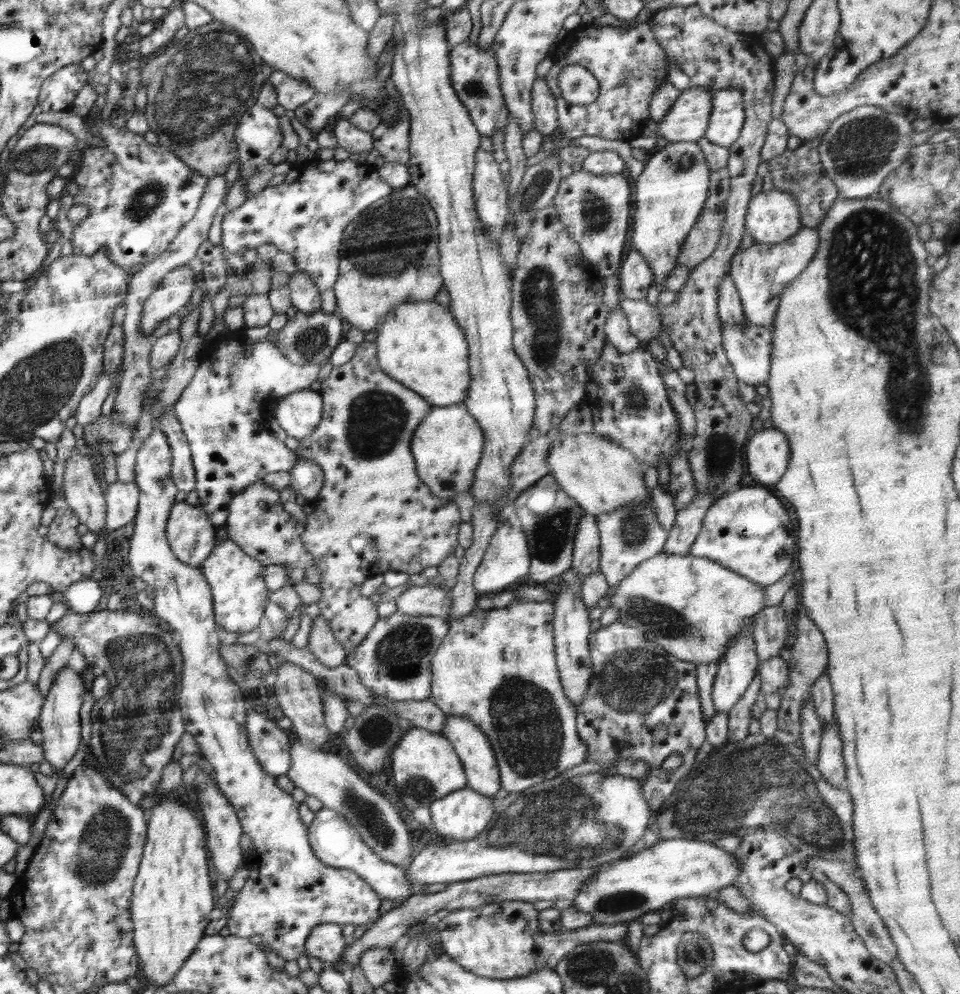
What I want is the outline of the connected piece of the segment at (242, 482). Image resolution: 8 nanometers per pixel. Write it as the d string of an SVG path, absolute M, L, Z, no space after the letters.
M274 334L264 341L256 341L256 344L246 342L246 338L226 340L226 346L228 346L226 354L228 358L216 358L212 370L206 370L204 362L198 363L190 383L173 405L191 451L196 480L195 491L200 500L199 507L208 515L215 528L225 527L228 504L240 490L264 479L268 474L289 472L295 466L295 452L292 452L285 442L280 442L273 436L264 407L268 402L276 402L278 398L284 399L292 392L309 389L312 382L320 378L319 372L322 366L318 363L297 365L288 360L275 344Z

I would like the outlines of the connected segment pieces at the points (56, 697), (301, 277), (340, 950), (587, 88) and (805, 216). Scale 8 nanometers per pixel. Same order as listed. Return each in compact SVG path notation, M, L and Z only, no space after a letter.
M65 665L57 673L44 702L42 716L40 716L40 730L43 737L42 748L44 760L55 769L55 773L64 768L78 749L82 748L82 725L80 724L80 709L88 694L82 676L70 665Z
M296 271L290 275L286 285L290 289L291 304L297 312L312 313L321 310L320 291L310 279L310 273Z
M324 924L314 928L305 943L305 955L318 958L326 966L334 967L336 962L343 960L346 951L346 938L344 938L338 924Z
M582 65L564 66L558 74L558 88L570 104L590 104L599 95L598 79Z
M822 135L810 140L803 140L794 150L786 149L782 154L774 156L768 163L768 174L772 176L774 189L788 192L800 205L800 228L815 228L824 220L826 212L838 200L839 191L830 180L820 160L818 145Z

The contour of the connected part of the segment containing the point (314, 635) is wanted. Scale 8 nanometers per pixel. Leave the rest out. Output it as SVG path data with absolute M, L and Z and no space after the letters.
M322 616L312 620L306 646L328 668L345 664L347 652L344 650L344 646L340 644L340 641L336 640L327 620Z

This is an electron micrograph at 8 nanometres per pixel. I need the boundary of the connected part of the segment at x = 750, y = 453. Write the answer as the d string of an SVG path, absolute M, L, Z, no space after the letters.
M775 428L756 432L747 442L746 465L758 482L774 486L786 473L790 458L788 438Z

